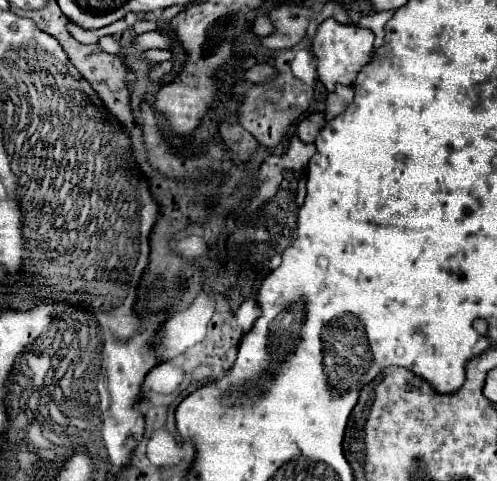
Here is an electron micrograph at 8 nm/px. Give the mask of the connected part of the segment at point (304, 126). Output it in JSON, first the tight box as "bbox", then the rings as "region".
{"bbox":[296,114,324,142],"region":[[[312,114],[312,116],[308,116],[306,120],[302,120],[298,124],[296,134],[302,142],[314,142],[322,126],[324,126],[324,116],[322,114]]]}

